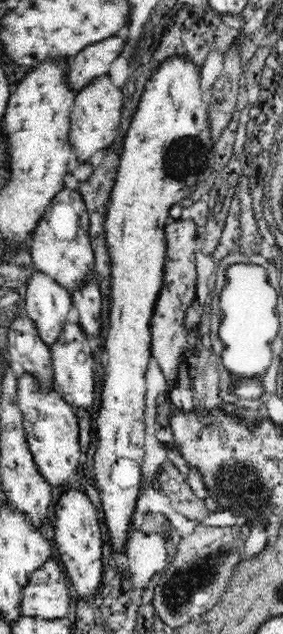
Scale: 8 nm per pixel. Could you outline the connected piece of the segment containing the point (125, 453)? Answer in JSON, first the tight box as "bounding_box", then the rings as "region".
{"bounding_box":[94,54,215,549],"region":[[[184,54],[166,58],[146,82],[138,107],[123,137],[122,151],[114,187],[107,204],[105,234],[110,254],[111,307],[110,325],[106,338],[104,387],[96,424],[97,446],[94,456],[94,482],[104,507],[105,525],[110,529],[114,549],[126,549],[132,515],[139,497],[142,465],[145,456],[146,380],[145,373],[152,357],[151,329],[154,307],[164,285],[167,243],[165,238],[168,211],[184,197],[192,195],[214,171],[215,141],[210,138],[207,104],[200,84],[201,69]]]}

